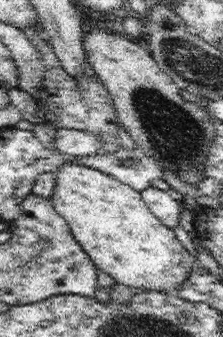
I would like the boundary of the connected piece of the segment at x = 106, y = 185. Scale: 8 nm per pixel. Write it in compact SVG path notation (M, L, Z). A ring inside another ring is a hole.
M69 161L58 167L56 175L56 187L50 197L52 205L67 221L75 240L97 269L116 279L118 284L140 290L176 293L190 281L194 263L197 264L196 256L191 255L188 249L180 244L170 226L162 224L150 211L142 199L141 192L118 181L114 176Z

